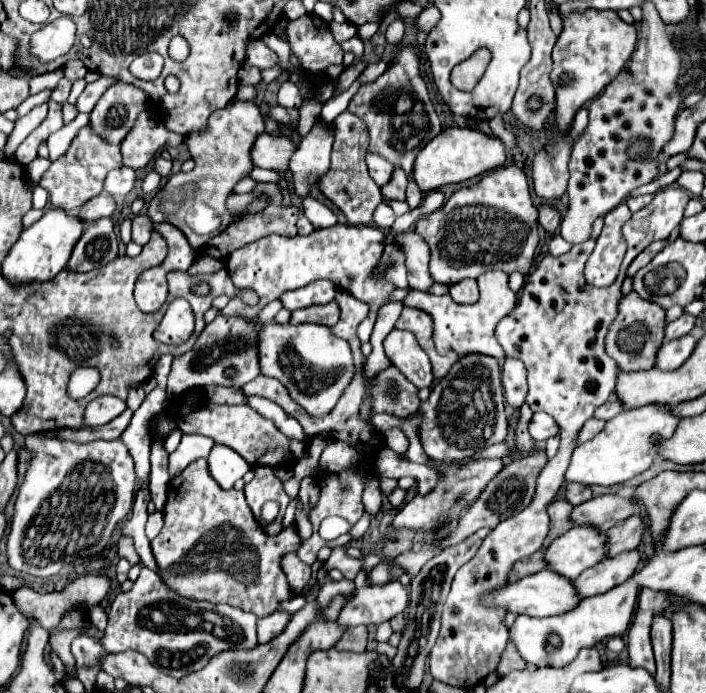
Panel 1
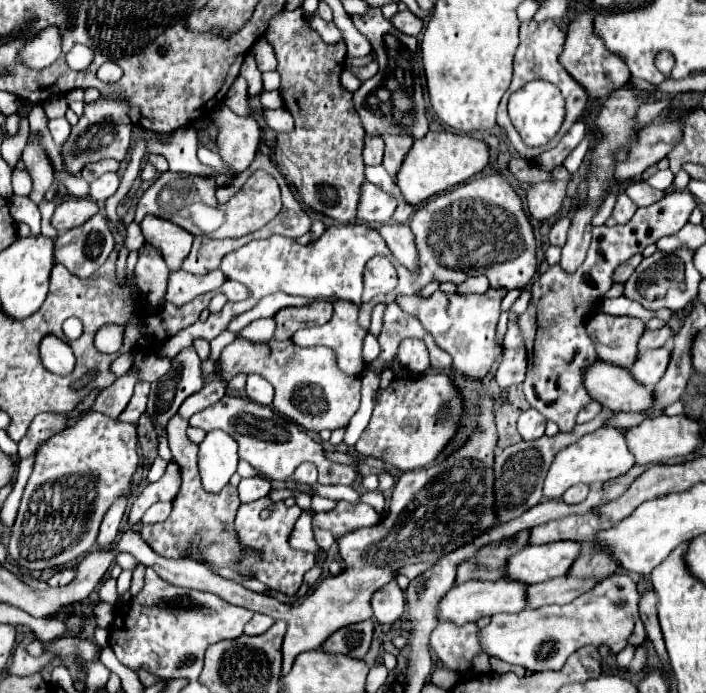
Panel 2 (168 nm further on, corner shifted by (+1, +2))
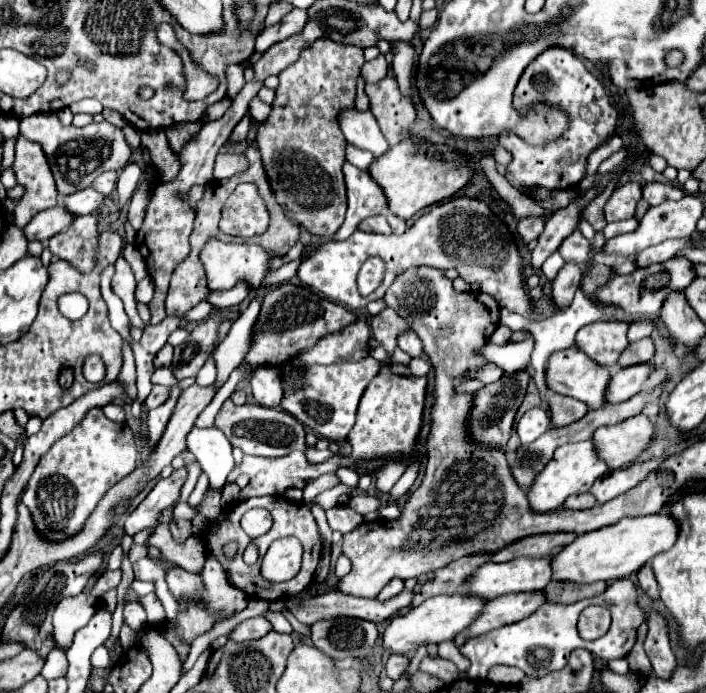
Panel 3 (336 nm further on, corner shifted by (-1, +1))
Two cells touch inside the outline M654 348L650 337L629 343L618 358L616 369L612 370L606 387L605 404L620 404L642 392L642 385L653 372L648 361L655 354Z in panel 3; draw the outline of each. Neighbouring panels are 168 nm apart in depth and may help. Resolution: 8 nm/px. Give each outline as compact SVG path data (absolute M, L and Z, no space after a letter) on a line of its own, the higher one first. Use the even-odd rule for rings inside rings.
M646 337L638 342L629 343L618 358L616 368L627 368L647 363L655 354L653 340Z
M647 363L612 370L608 387L606 387L605 404L620 404L626 402L635 394L641 393L641 387L647 381L651 372L653 370Z

